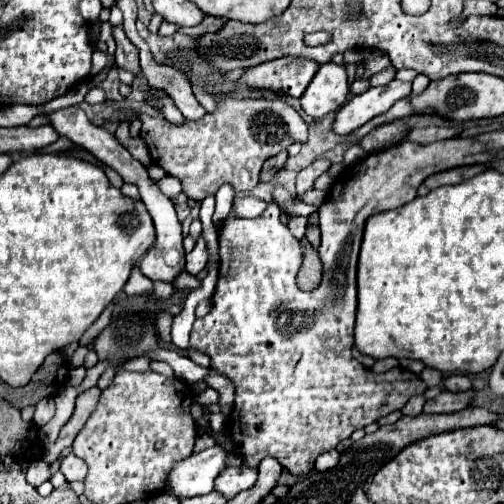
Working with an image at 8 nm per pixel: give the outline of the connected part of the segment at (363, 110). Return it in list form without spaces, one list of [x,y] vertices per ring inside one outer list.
[[[390,81],[384,87],[372,87],[362,95],[352,97],[346,105],[340,107],[336,113],[336,119],[332,123],[332,131],[338,135],[348,135],[354,129],[362,127],[376,115],[386,113],[398,99],[410,95],[412,85],[404,81]]]

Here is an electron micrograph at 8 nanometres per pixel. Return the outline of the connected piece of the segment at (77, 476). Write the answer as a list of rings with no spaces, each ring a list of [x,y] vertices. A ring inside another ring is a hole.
[[[70,453],[68,457],[64,457],[62,465],[60,465],[60,471],[66,475],[66,479],[72,483],[72,481],[84,481],[86,479],[86,473],[88,473],[88,465],[78,459],[74,453]]]

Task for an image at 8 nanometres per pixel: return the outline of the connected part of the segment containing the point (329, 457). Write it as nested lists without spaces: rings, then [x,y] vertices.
[[[330,451],[330,453],[324,453],[316,459],[316,469],[318,471],[328,471],[328,469],[334,469],[338,465],[338,459],[340,459],[340,453],[338,451]]]

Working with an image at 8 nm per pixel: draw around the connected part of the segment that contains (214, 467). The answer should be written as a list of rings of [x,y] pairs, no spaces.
[[[210,447],[200,453],[192,453],[188,459],[172,467],[164,491],[178,499],[206,495],[214,489],[214,479],[226,467],[226,451],[222,447]]]

